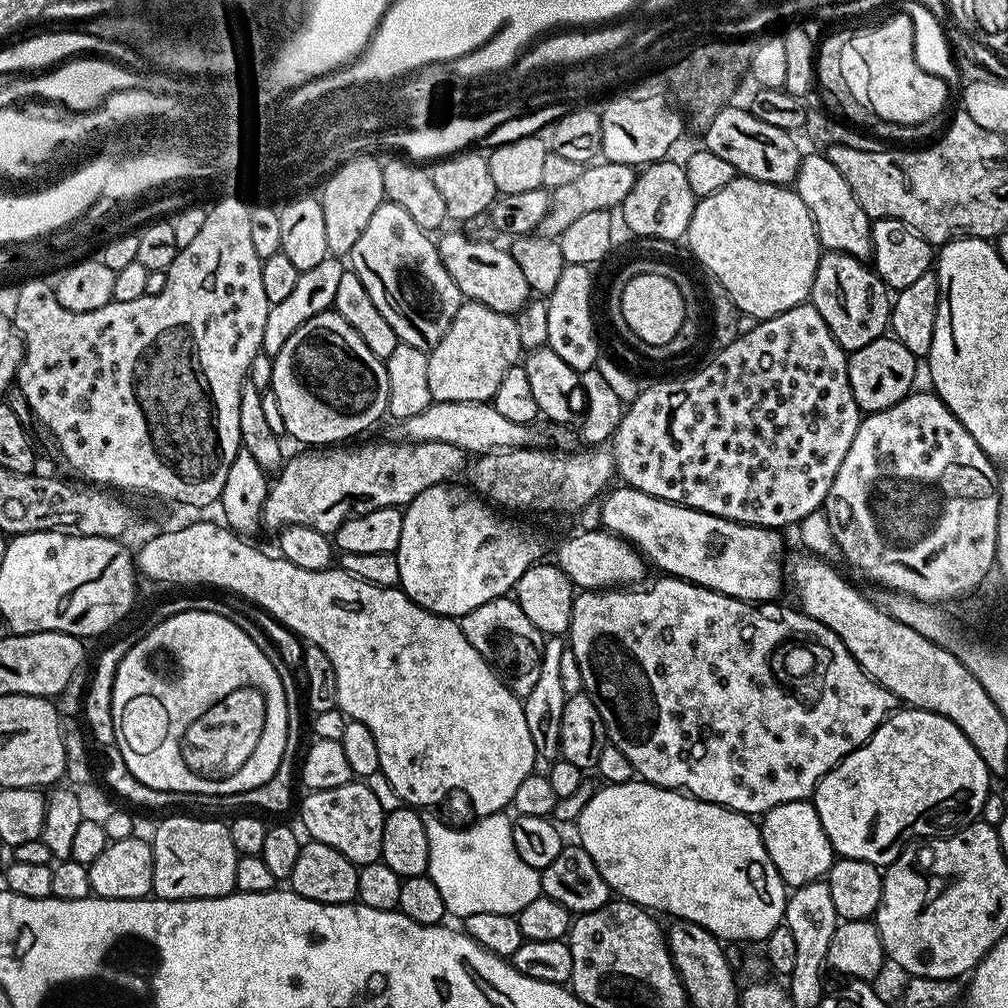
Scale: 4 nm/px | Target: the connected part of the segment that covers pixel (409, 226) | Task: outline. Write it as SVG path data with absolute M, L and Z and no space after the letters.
M385 199L383 204L374 210L366 230L354 242L350 253L351 271L362 278L362 286L366 286L366 294L370 294L374 306L382 313L382 318L394 326L394 334L400 339L400 343L418 346L425 350L431 350L442 342L446 330L454 322L462 303L462 297L454 278L446 270L446 266L440 260L440 254L434 240L431 240L429 233L410 218L407 210L402 210L394 201Z

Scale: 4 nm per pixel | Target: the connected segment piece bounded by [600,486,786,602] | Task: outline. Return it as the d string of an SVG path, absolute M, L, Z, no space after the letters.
M619 487L607 493L608 501L600 512L601 525L627 540L651 563L653 560L661 573L689 580L691 584L711 582L722 595L749 602L775 601L780 587L785 587L782 561L786 551L779 531L739 524L693 508L681 508L668 500L655 500L636 488Z

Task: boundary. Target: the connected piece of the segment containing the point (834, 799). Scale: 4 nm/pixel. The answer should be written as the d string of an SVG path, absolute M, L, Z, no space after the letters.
M904 706L882 721L878 730L874 730L874 734L862 747L845 756L836 767L831 768L821 778L819 784L816 785L814 803L818 810L818 818L822 818L822 830L826 830L826 838L830 838L830 846L837 857L854 858L877 866L887 866L899 858L900 853L904 851L909 842L916 842L921 838L936 838L941 834L951 834L956 829L964 827L965 824L973 823L979 817L982 806L988 797L990 791L988 780L990 781L990 773L986 762L982 762L978 750L974 750L974 746L970 746L966 734L962 734L962 730L958 730L958 726L954 726L954 722L933 712L928 712L924 708Z

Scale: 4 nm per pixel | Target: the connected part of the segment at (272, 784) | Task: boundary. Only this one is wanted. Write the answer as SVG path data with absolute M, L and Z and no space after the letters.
M266 638L260 640L260 649L266 654L266 658L270 658L270 662L274 662L274 670L278 670L278 674L282 678L282 686L286 694L286 710L288 711L288 741L286 742L286 750L282 750L282 762L278 762L278 770L274 770L272 777L262 786L258 786L254 790L246 790L239 792L233 796L198 796L191 797L192 804L204 814L212 814L215 808L236 808L232 810L255 810L257 813L264 812L284 812L292 804L292 787L298 784L298 754L296 751L300 748L300 739L304 736L304 712L305 705L302 703L302 688L298 683L298 676L292 673L292 668L288 665L288 660L282 653L276 649L276 644L272 640Z

